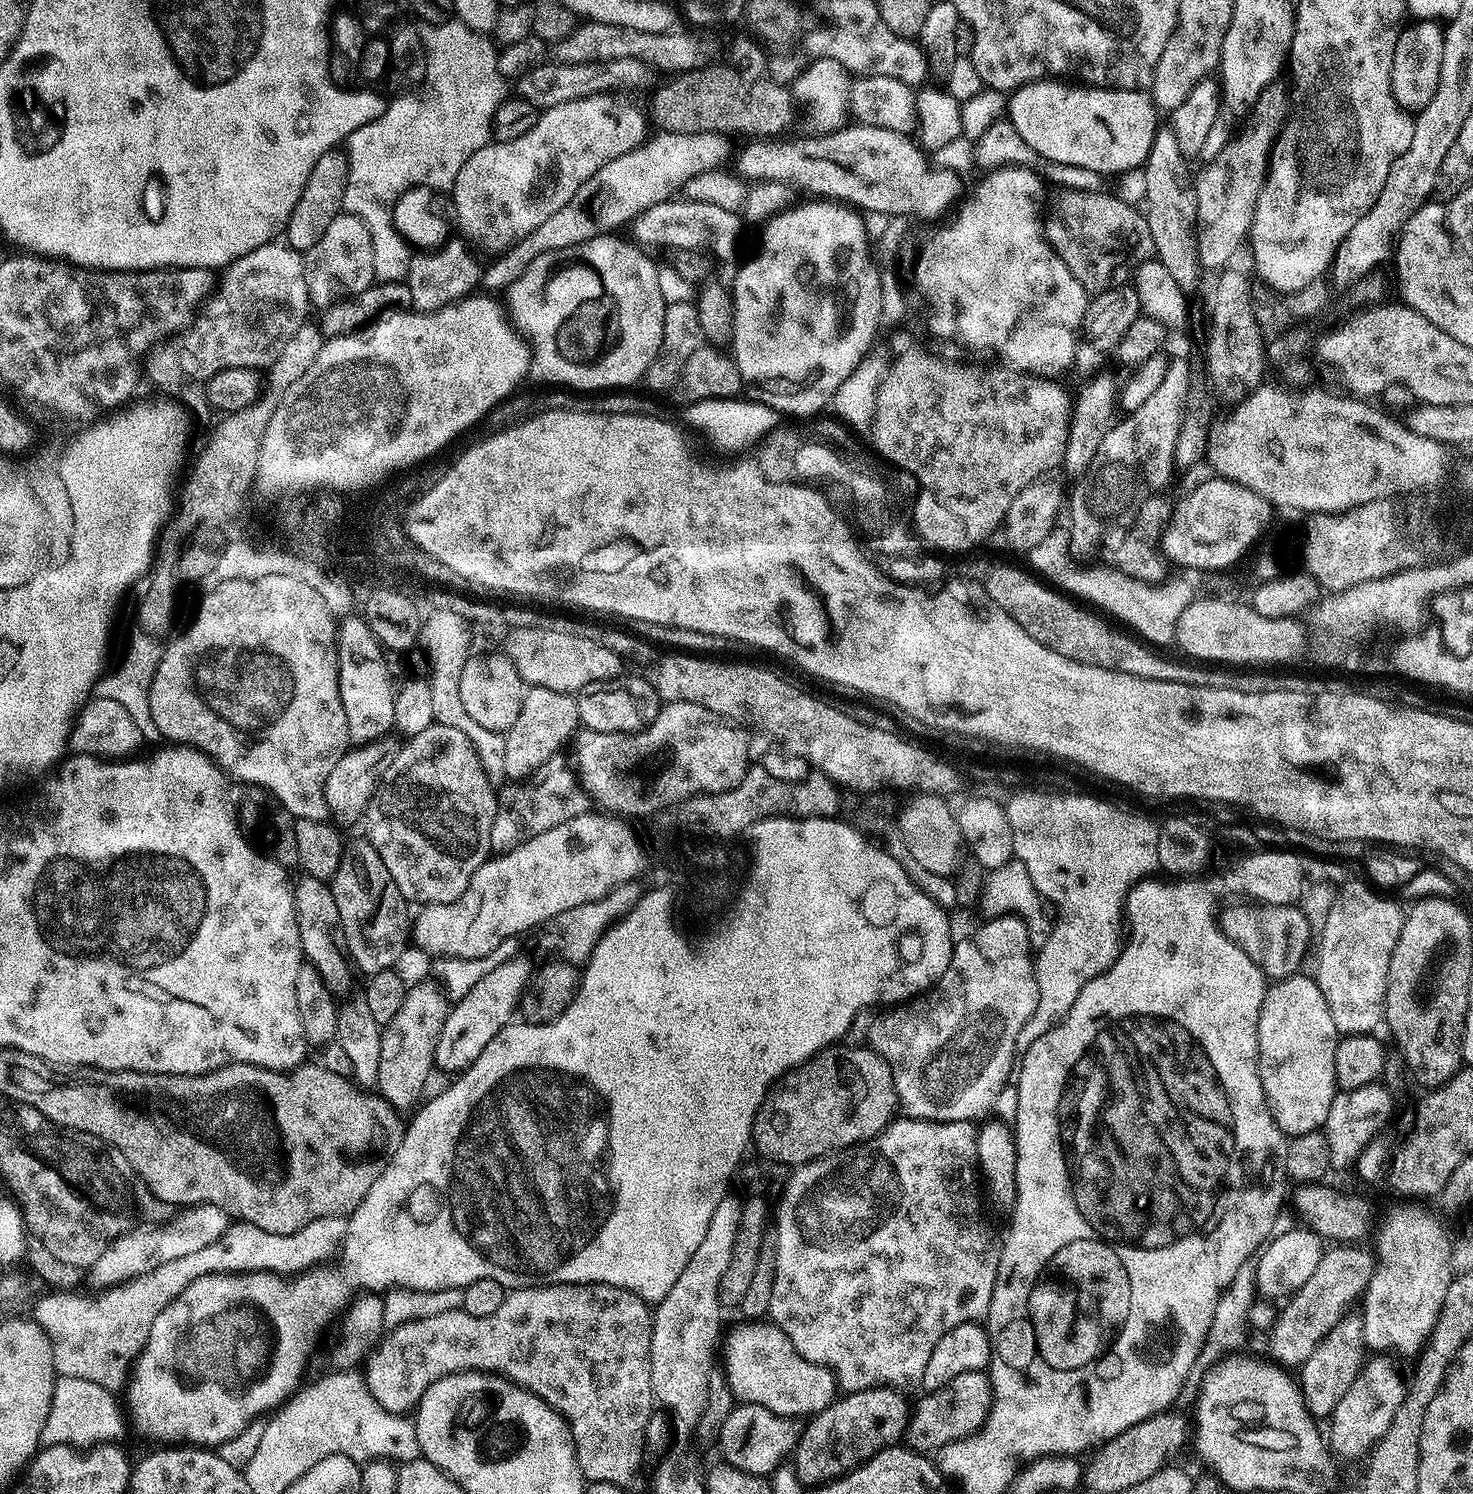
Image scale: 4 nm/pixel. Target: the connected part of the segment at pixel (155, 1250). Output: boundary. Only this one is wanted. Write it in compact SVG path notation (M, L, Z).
M194 1204L183 1209L181 1216L176 1216L165 1228L133 1227L131 1232L116 1239L105 1250L102 1258L92 1264L90 1275L96 1286L124 1284L128 1280L138 1278L142 1274L150 1274L162 1262L170 1262L174 1258L186 1258L186 1254L195 1254L202 1246L210 1246L226 1234L230 1225L228 1211L213 1204Z

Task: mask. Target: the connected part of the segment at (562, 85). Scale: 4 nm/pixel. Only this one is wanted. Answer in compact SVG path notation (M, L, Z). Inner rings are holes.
M610 58L602 62L578 62L577 64L561 64L545 62L534 70L522 74L515 81L514 92L519 99L525 100L537 110L562 106L562 102L574 102L578 98L590 98L594 94L611 92L622 94L630 88L642 88L658 79L657 73L646 62L638 62L636 58Z

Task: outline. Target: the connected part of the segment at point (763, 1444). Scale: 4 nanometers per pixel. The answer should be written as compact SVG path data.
M737 1403L718 1431L723 1463L755 1476L767 1477L793 1455L798 1439L796 1424L795 1419L779 1416L757 1404Z

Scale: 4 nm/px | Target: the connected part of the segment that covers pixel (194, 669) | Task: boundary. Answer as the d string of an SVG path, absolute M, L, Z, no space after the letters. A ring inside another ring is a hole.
M273 577L258 578L257 581L222 581L207 589L196 608L196 617L192 625L181 636L173 638L169 644L163 645L158 670L154 674L154 682L150 686L150 714L154 718L154 726L158 726L161 737L165 741L175 742L180 746L199 748L211 756L229 777L237 776L245 780L248 786L263 788L272 796L277 805L287 810L296 820L328 820L330 811L324 787L330 778L330 770L334 770L334 762L348 753L350 741L346 730L346 710L340 697L340 663L336 653L337 617L332 616L326 608L322 595L318 594L306 582L298 582L297 578Z

